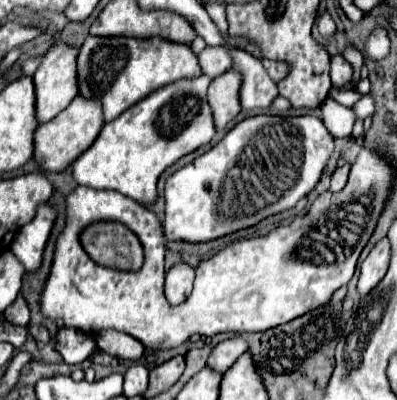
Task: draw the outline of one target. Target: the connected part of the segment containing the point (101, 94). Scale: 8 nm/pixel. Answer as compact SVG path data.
M87 36L77 54L77 84L81 98L95 98L101 102L105 122L115 120L127 108L135 106L151 92L165 88L177 80L199 78L203 72L199 68L197 56L187 44L175 44L163 38L101 38Z

